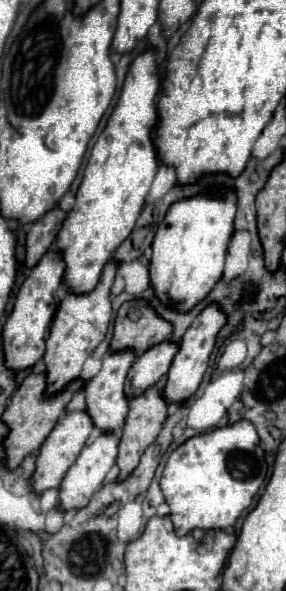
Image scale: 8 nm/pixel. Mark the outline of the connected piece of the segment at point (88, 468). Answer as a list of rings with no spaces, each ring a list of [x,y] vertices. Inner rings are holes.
[[[102,432],[92,444],[84,446],[78,460],[72,464],[72,468],[66,472],[62,484],[60,484],[60,508],[62,510],[80,510],[88,504],[88,500],[92,498],[92,494],[102,486],[106,474],[110,472],[110,468],[116,464],[116,456],[118,456],[118,442],[120,438],[114,432]]]

